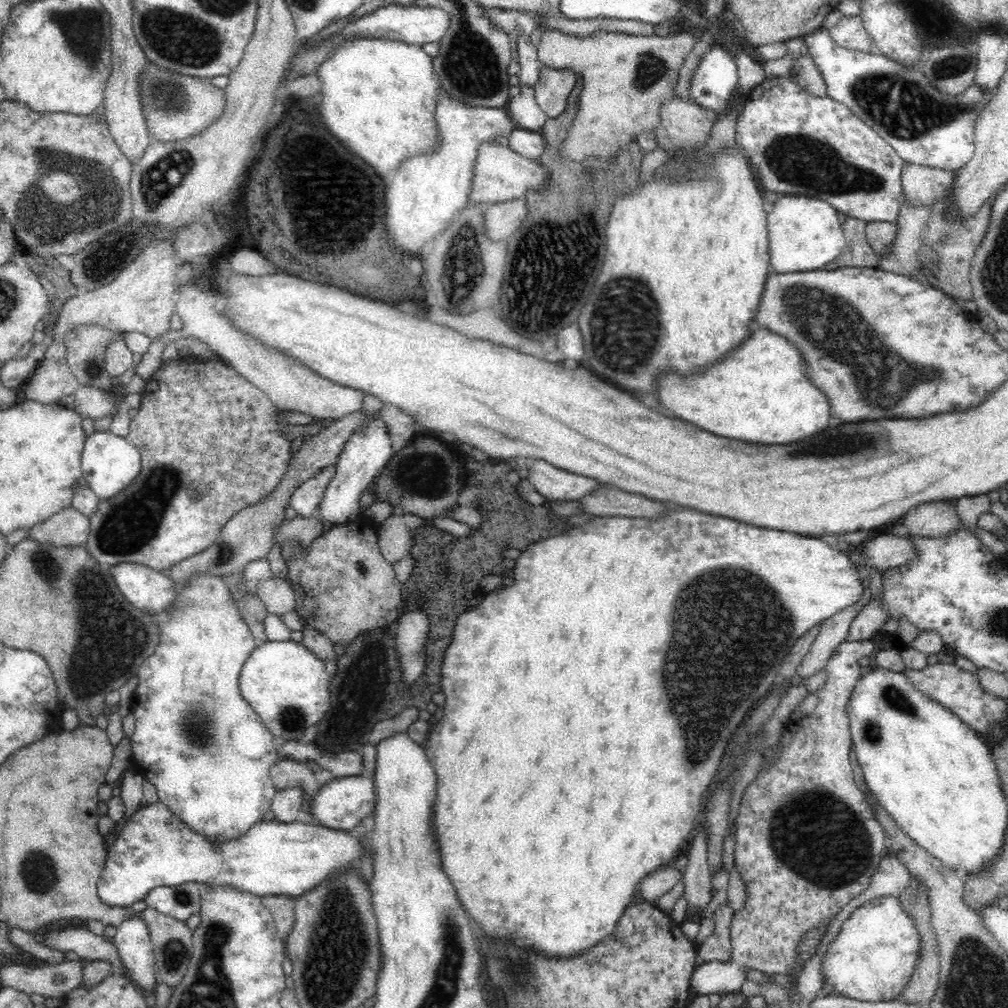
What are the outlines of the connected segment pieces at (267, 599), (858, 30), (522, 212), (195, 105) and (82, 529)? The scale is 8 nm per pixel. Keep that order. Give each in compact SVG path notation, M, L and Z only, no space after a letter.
M275 576L268 581L260 581L256 595L268 612L275 615L286 614L294 606L294 591L286 581Z
M859 15L843 16L829 30L830 36L838 46L860 53L874 51L870 35L862 24Z
M525 197L506 202L496 202L484 207L486 229L492 239L512 238L526 220Z
M148 64L142 86L138 84L142 102L143 116L152 140L167 143L184 141L210 128L217 118L225 112L224 90L218 90L210 84L210 79L194 78L185 74L176 74L165 67L156 68Z
M72 506L56 512L44 522L34 524L28 531L42 544L60 546L86 546L89 538L90 521Z

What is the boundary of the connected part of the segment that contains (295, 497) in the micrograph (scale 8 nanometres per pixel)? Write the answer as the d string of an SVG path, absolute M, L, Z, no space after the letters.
M335 465L320 469L312 478L300 484L300 488L294 490L289 506L296 510L298 516L310 517L312 512L319 506L326 487L334 478Z

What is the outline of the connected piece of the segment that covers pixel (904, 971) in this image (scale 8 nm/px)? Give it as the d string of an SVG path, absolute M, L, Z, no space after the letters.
M879 896L871 898L867 900L867 902L864 902L852 915L846 917L847 919L843 922L842 926L840 926L838 930L830 933L830 935L834 934L834 940L832 940L832 944L828 946L828 952L824 952L824 958L822 958L822 980L828 981L828 983L836 989L836 994L853 998L854 1000L864 1002L890 1002L899 1000L906 985L910 982L910 974L912 974L912 970L914 970L914 962L918 953L919 942L918 936L915 934L914 921L907 917L907 913L902 909L901 903L898 901L898 896Z

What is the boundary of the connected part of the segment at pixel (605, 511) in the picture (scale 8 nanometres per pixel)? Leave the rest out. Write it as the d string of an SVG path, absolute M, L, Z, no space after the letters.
M598 484L592 494L582 496L576 503L580 503L582 512L602 516L624 515L628 518L638 518L639 515L658 514L662 510L662 502L624 492L611 484Z

